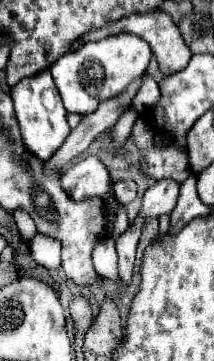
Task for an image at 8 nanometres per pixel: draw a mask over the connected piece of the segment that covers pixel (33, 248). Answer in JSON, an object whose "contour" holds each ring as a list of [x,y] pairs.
{"contour":[[[38,232],[36,238],[28,244],[28,250],[30,250],[30,256],[32,256],[40,266],[44,266],[44,268],[48,268],[48,270],[60,268],[60,252],[62,252],[60,240]]]}

